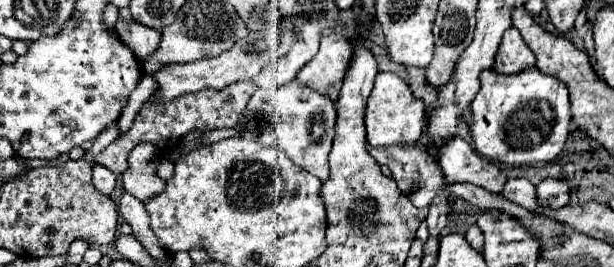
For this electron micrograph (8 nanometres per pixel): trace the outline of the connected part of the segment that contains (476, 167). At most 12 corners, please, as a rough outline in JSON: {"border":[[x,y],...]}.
{"border":[[459,135],[439,147],[449,183],[503,191],[507,175]]}

